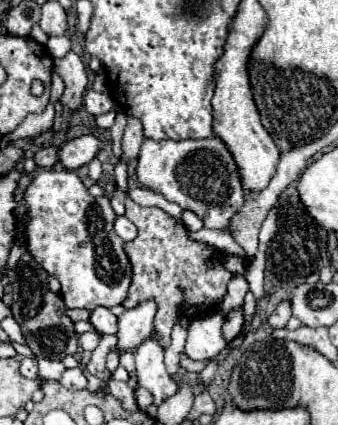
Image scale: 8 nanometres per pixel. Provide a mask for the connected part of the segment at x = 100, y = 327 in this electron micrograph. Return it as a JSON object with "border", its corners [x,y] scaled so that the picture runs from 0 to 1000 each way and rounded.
{"border":[[[284,722],[278,732],[266,732],[266,765],[296,788],[337,788],[343,784],[343,746],[314,722]]]}

